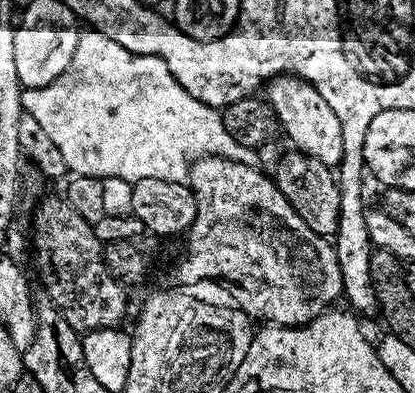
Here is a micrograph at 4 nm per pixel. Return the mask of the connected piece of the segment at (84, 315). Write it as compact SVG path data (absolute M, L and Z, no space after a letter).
M44 194L39 208L35 211L35 220L31 223L31 247L35 250L35 271L43 282L46 298L54 302L55 307L69 321L74 331L104 331L110 327L119 327L127 315L127 295L124 284L118 283L109 273L103 260L104 243L97 237L92 223L85 221L73 205L69 205L62 194Z

